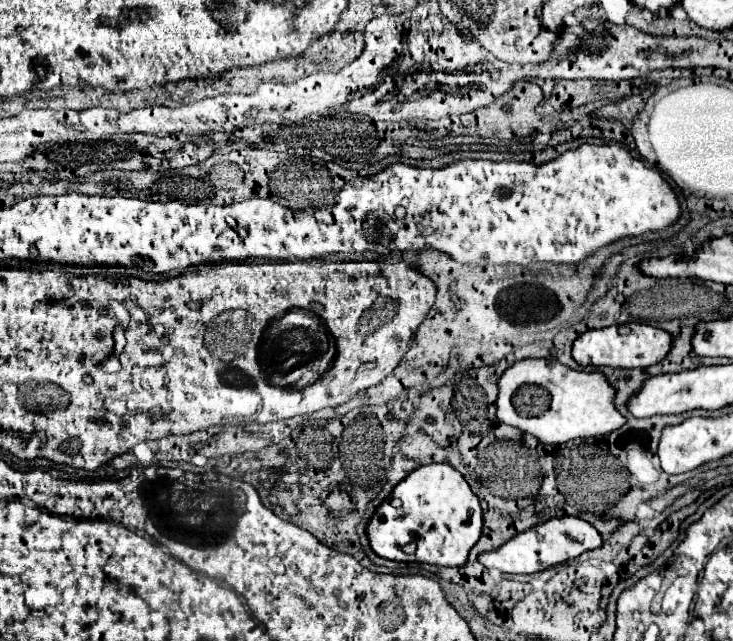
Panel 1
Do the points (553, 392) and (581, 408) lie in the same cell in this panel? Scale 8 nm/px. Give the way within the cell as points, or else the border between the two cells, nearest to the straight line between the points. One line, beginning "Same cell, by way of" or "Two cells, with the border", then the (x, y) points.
Same cell, by way of (568, 397)

